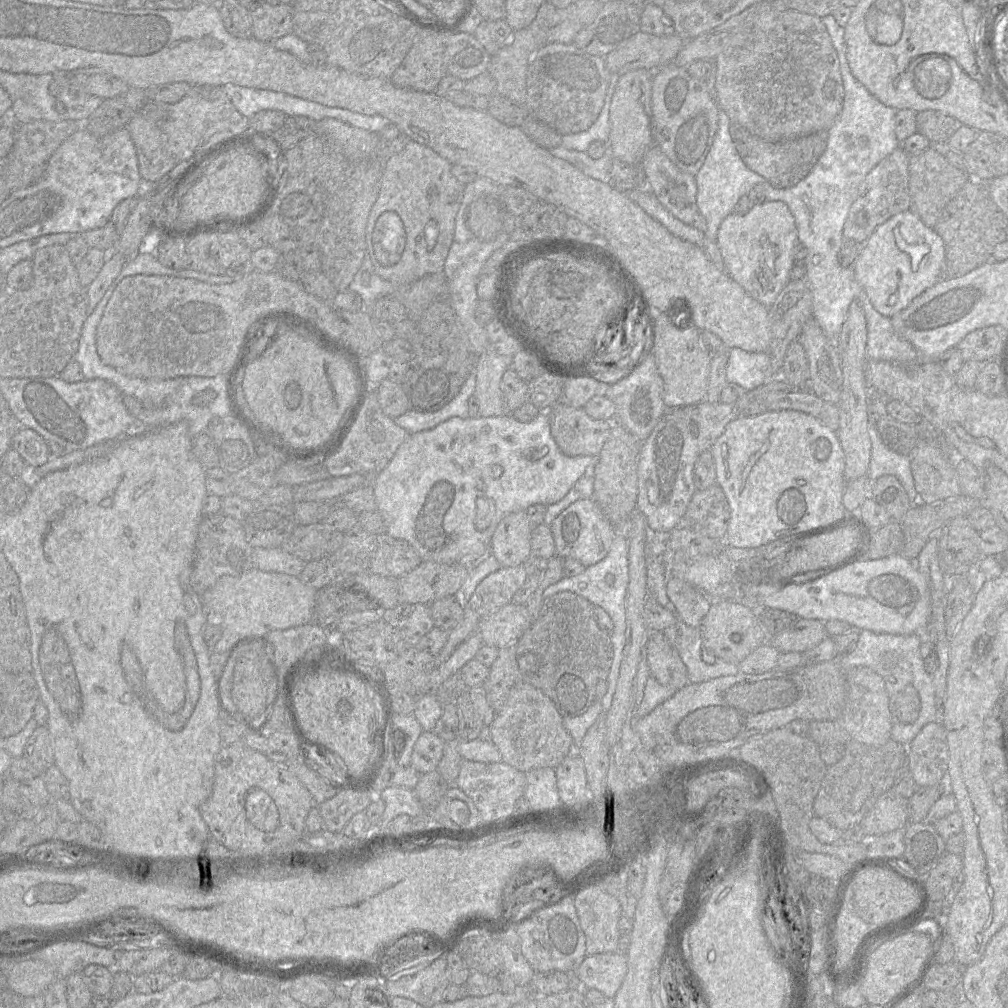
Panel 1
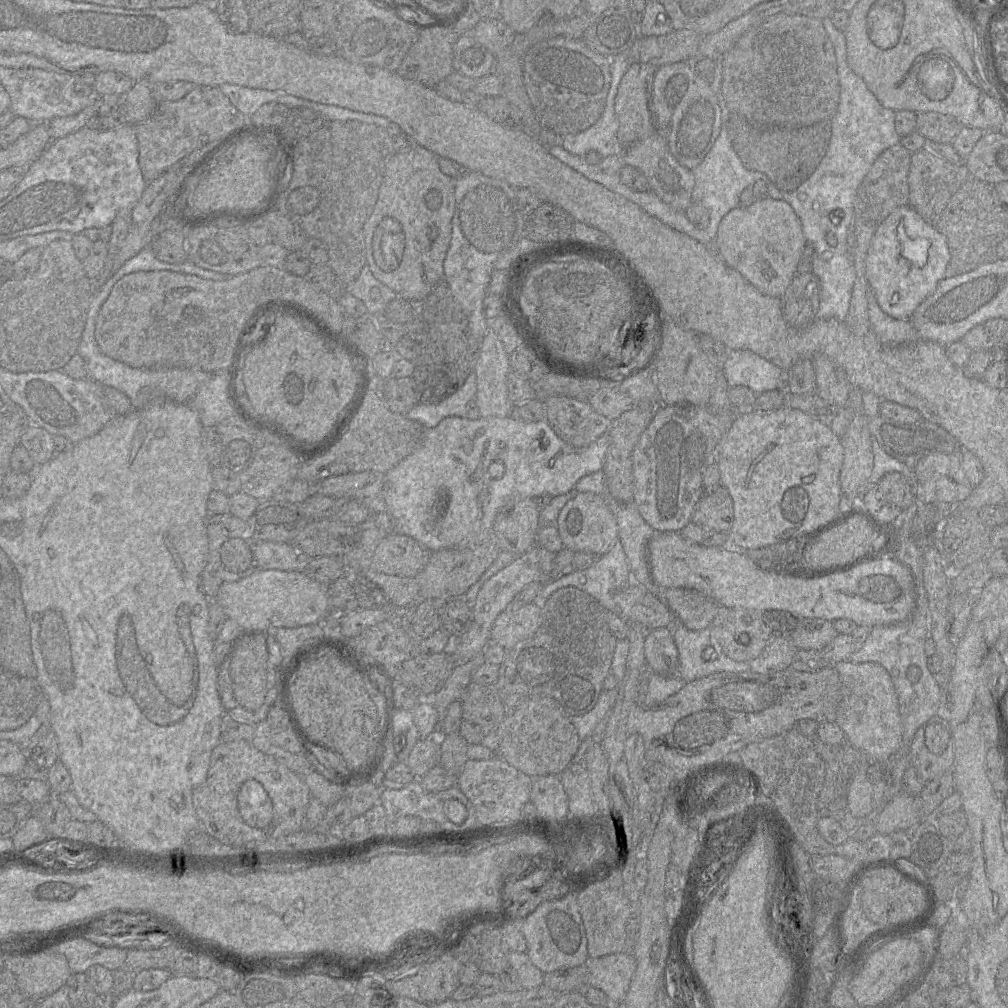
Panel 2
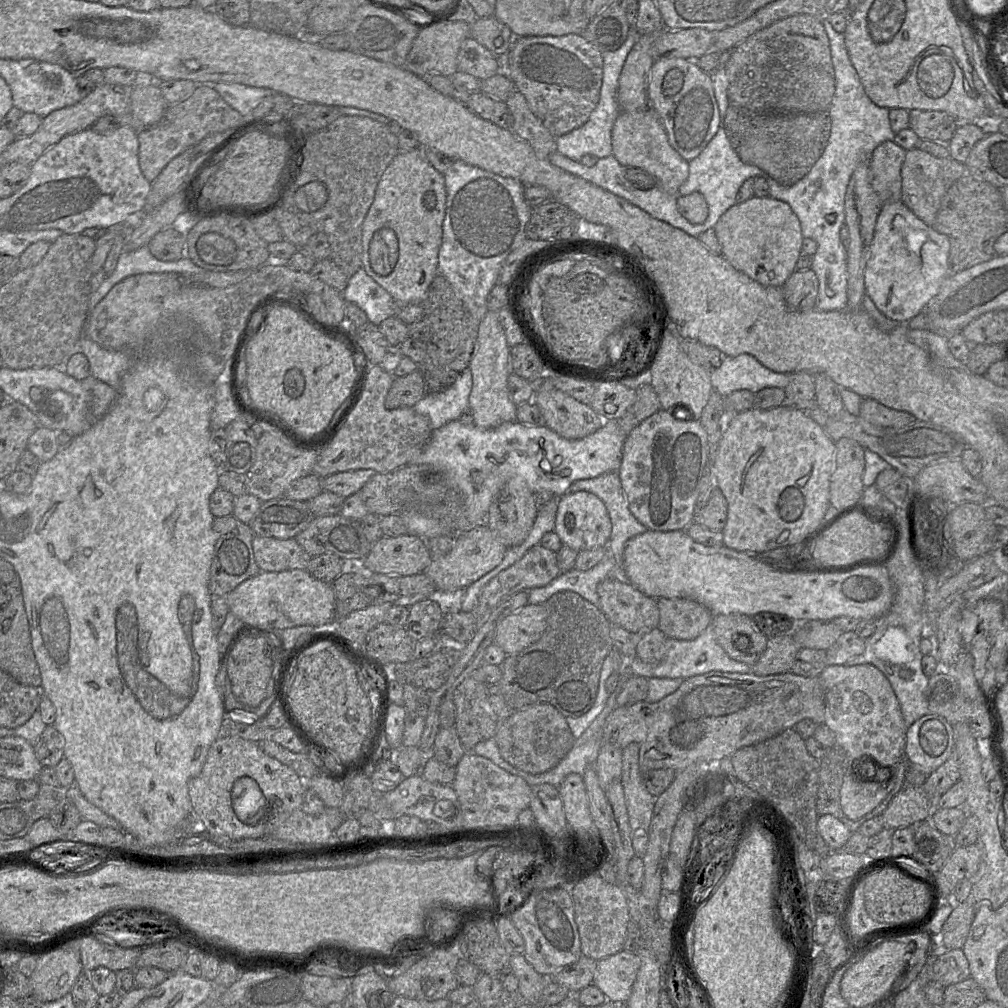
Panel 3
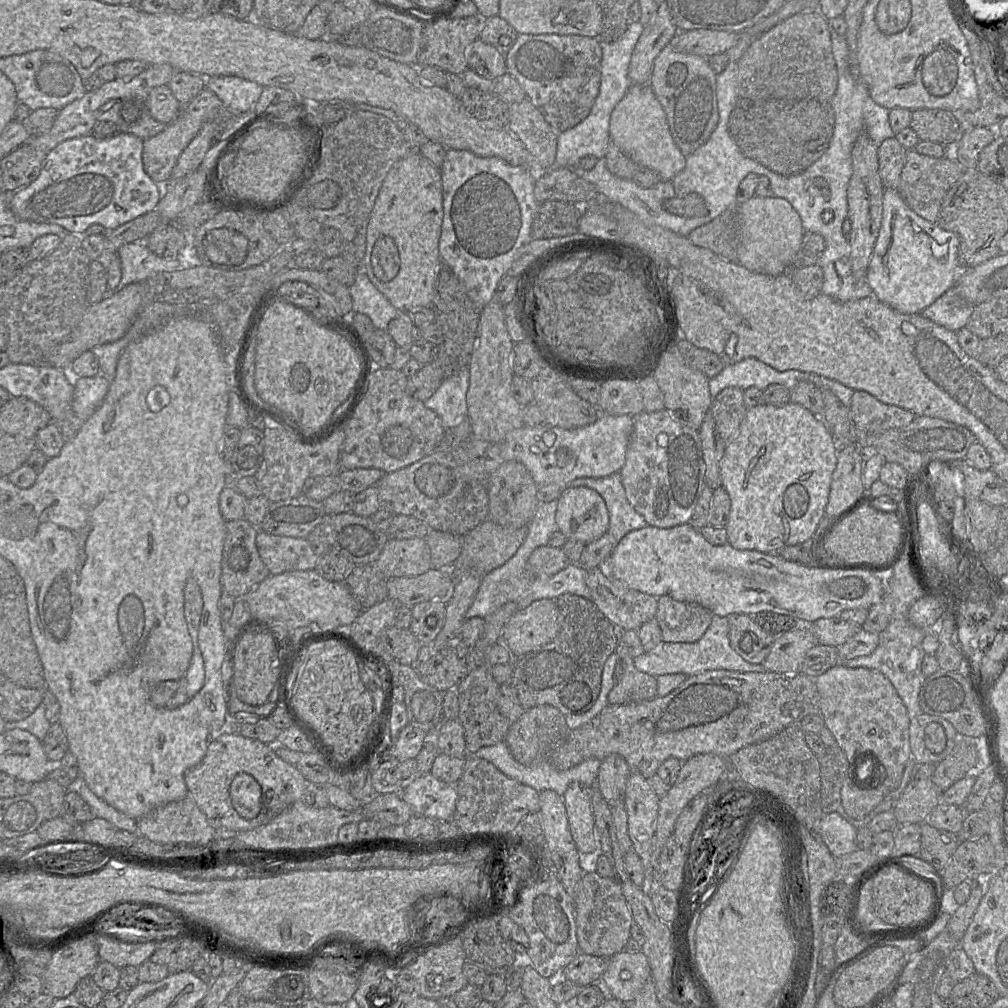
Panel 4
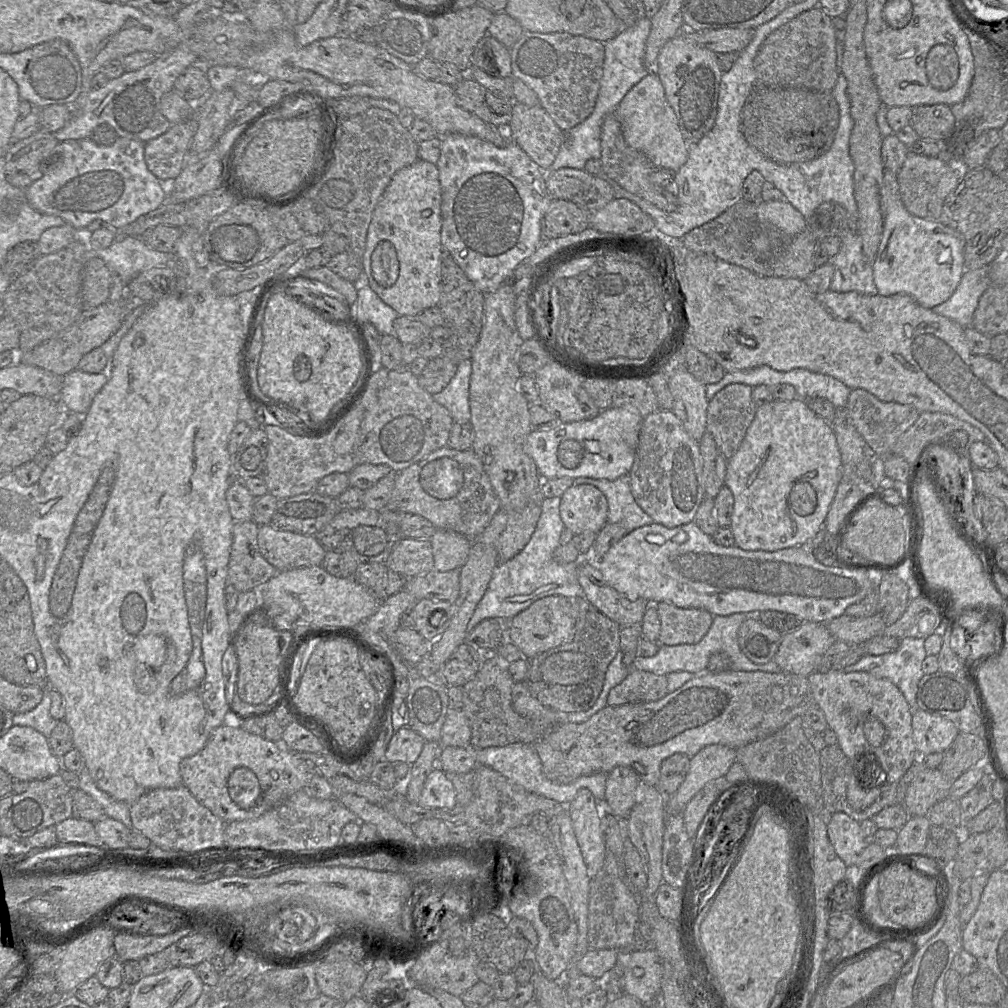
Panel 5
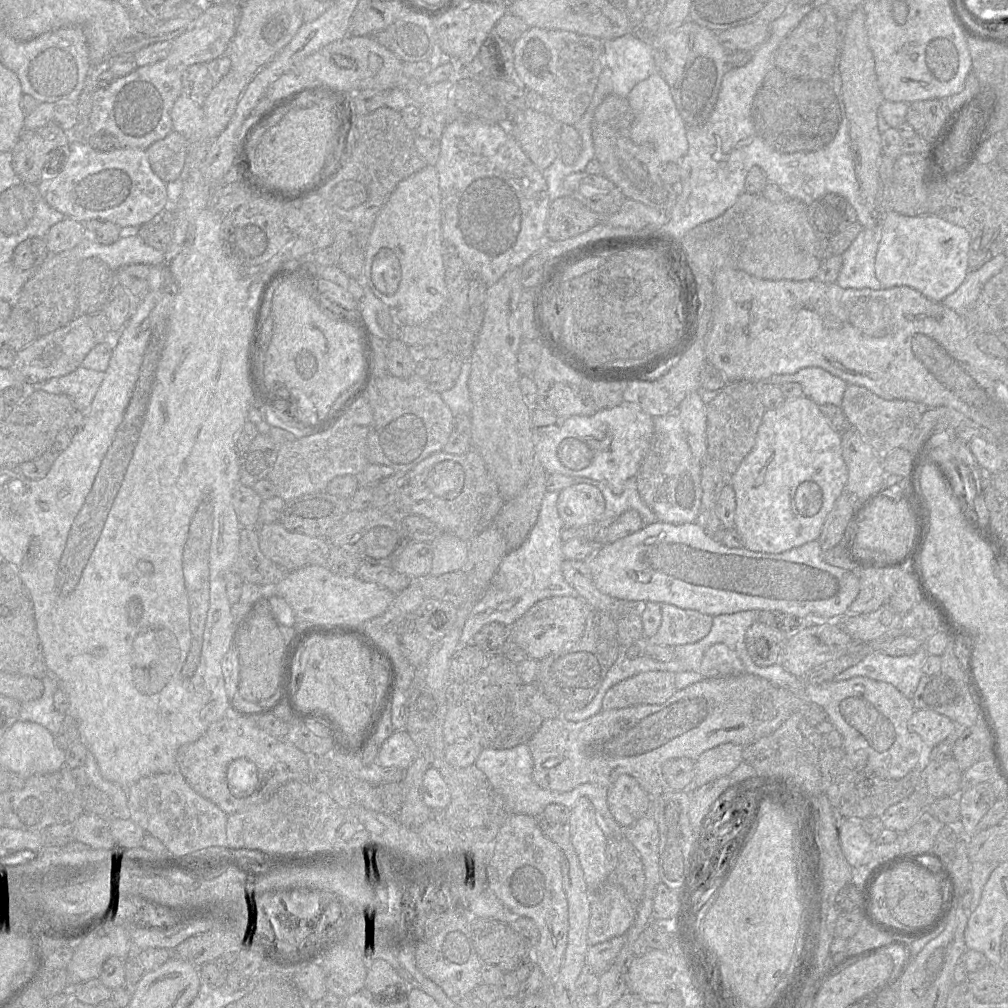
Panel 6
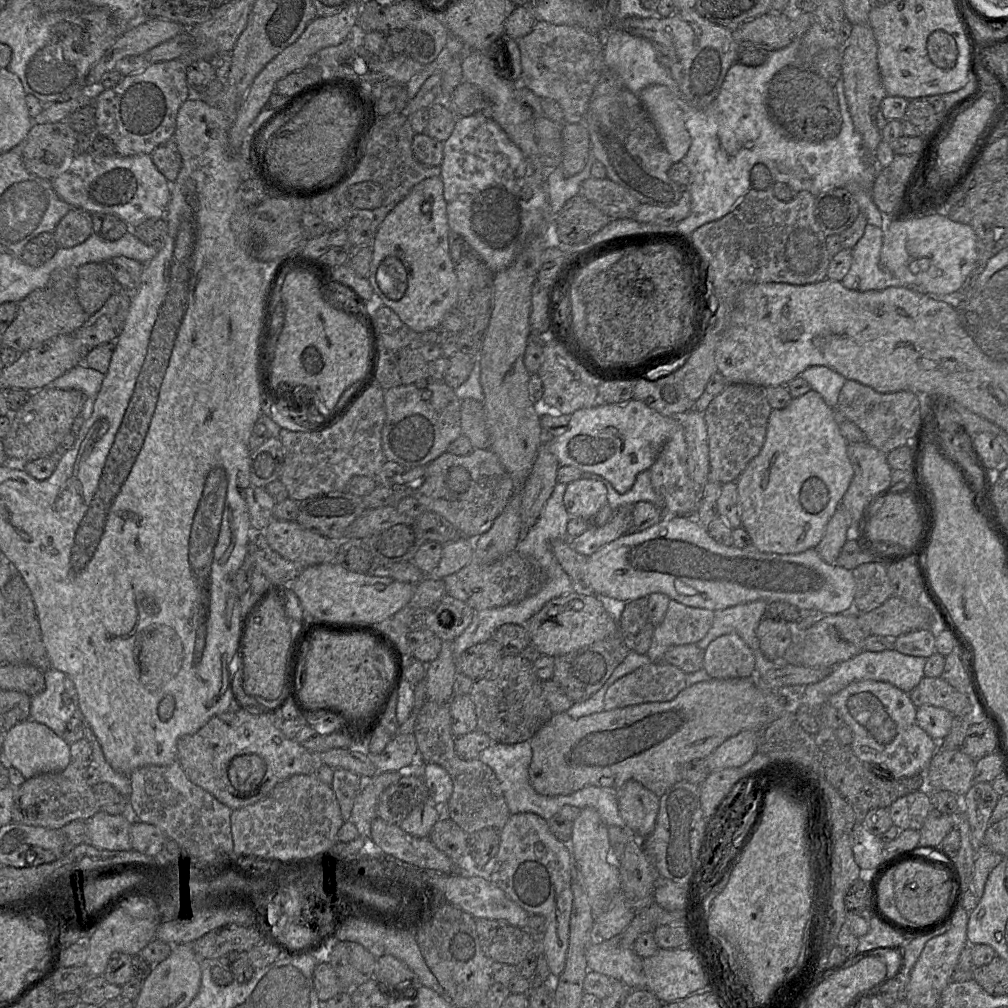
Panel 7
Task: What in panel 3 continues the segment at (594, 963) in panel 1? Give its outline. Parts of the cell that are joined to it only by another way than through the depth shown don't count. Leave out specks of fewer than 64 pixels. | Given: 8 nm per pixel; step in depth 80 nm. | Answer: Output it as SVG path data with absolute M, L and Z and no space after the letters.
M625 950L597 961L593 984L596 985L606 996L608 1001L623 1003L630 997L632 987L641 966L641 959L637 953Z

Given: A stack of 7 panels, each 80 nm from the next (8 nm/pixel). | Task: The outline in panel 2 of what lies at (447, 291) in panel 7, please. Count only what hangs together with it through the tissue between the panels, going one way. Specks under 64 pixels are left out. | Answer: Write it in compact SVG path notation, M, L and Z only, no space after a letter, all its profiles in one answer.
M418 144L395 152L386 164L373 212L363 227L366 263L372 274L399 298L414 304L421 303L435 284L444 280L443 265L451 241L456 179L442 173L438 158Z

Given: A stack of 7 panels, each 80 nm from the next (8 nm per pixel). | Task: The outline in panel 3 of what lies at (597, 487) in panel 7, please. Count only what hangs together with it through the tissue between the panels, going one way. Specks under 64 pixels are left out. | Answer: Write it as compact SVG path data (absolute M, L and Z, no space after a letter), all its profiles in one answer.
M578 491L563 495L558 503L554 531L563 545L577 551L607 547L612 523L603 501L593 493Z

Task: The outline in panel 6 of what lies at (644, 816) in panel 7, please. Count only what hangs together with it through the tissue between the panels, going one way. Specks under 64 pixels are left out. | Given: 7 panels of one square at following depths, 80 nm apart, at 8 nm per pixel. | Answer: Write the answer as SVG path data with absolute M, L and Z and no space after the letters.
M622 774L608 788L607 802L613 818L629 828L652 810L652 797L635 778Z

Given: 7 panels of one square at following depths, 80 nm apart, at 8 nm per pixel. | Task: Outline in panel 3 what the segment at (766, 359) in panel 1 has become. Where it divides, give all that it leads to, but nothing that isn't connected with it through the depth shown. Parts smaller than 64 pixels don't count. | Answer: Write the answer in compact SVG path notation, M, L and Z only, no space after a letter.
M740 354L725 356L719 368L710 374L712 389L722 397L739 390L756 394L764 388L784 389L790 374L777 373L763 366L754 356Z

